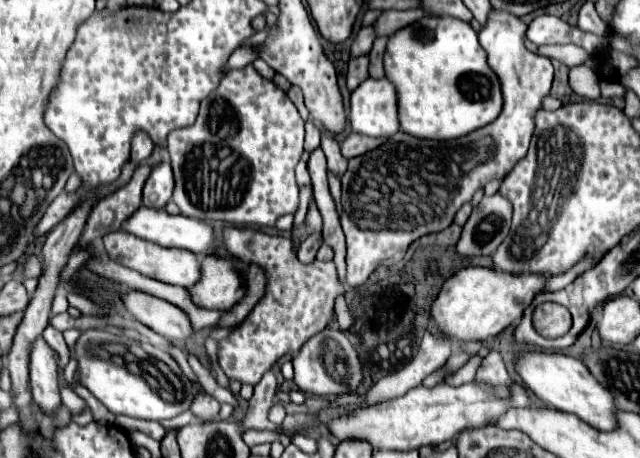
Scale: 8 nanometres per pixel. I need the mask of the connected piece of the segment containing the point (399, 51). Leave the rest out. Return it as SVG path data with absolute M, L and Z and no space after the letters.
M424 17L390 37L384 53L386 77L392 79L398 91L400 125L402 131L418 139L450 141L464 137L480 127L492 123L502 111L502 91L496 73L486 63L486 51L480 47L476 31L470 23L456 17Z

